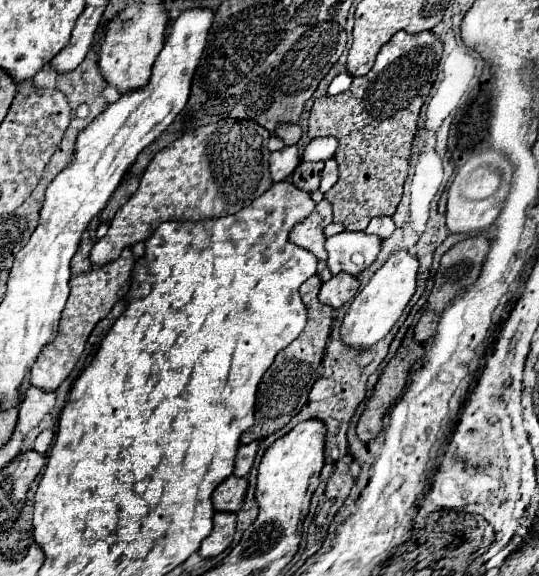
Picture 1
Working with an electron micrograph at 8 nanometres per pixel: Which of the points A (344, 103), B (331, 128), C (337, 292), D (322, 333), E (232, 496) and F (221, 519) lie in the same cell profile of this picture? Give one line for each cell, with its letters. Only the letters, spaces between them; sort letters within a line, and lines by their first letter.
A B
C
D
E
F

